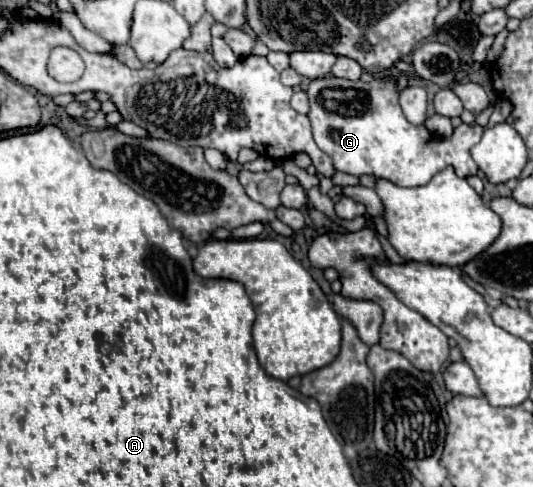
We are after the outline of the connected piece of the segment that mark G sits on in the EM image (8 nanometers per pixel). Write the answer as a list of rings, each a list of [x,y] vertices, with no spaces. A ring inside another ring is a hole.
[[[326,75],[320,79],[312,79],[306,93],[310,101],[308,119],[312,123],[314,141],[324,153],[330,155],[338,171],[356,177],[382,177],[400,187],[426,185],[432,175],[436,175],[444,167],[454,167],[456,175],[464,179],[476,175],[478,171],[474,159],[470,157],[470,147],[480,141],[484,129],[476,123],[462,123],[454,129],[454,135],[450,139],[438,139],[426,127],[410,125],[398,103],[400,89],[396,81],[374,77],[370,83],[364,83]],[[326,89],[344,89],[350,91],[352,97],[346,101],[330,101],[332,109],[326,109]]]

